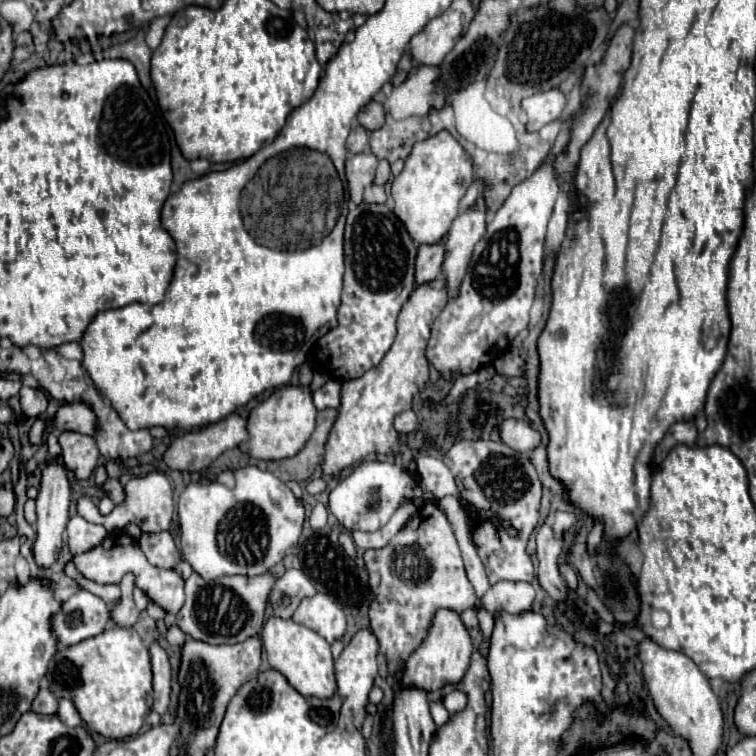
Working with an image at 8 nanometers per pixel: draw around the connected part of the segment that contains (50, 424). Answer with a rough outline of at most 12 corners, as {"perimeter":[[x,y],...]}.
{"perimeter":[[82,402],[62,404],[52,420],[32,424],[30,442],[46,430],[92,436],[96,416]]}

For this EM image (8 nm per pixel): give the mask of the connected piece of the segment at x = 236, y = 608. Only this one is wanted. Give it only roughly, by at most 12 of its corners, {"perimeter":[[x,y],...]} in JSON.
{"perimeter":[[270,574],[186,580],[176,626],[192,640],[258,636]]}

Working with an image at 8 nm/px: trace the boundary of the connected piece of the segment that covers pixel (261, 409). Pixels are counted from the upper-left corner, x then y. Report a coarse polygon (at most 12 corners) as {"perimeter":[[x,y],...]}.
{"perimeter":[[282,386],[248,414],[240,450],[298,454],[316,424],[312,394]]}

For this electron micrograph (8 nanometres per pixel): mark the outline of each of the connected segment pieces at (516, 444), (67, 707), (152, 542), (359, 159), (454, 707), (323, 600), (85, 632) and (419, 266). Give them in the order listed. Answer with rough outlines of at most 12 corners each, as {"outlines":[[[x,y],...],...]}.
{"outlines":[[[504,420],[502,440],[516,452],[542,442],[528,420]],[[68,698],[60,700],[58,718],[72,728],[82,724]],[[170,532],[142,534],[138,546],[156,568],[182,560]],[[370,152],[346,158],[350,200],[362,202],[374,182],[378,158]],[[450,692],[442,704],[448,712],[460,712],[466,706],[464,692]],[[328,593],[304,598],[292,616],[330,644],[346,632],[344,606]],[[78,590],[54,616],[54,636],[72,646],[106,630],[110,610]],[[444,244],[420,246],[416,284],[440,278]]]}

